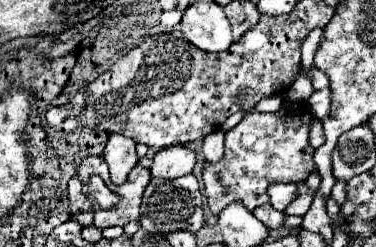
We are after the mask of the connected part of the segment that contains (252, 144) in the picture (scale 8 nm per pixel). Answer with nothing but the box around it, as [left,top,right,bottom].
[203,108,313,216]

